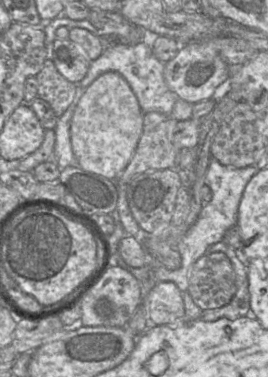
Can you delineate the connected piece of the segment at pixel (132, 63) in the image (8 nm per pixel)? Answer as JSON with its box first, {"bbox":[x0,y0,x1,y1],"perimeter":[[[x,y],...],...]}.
{"bbox":[77,39,179,115],"perimeter":[[[152,39],[132,45],[113,43],[106,47],[96,60],[91,61],[87,74],[77,85],[86,89],[101,74],[115,71],[127,80],[144,113],[159,112],[171,115],[174,104],[179,97],[168,88],[164,80],[164,66],[165,63],[153,55]]]}

